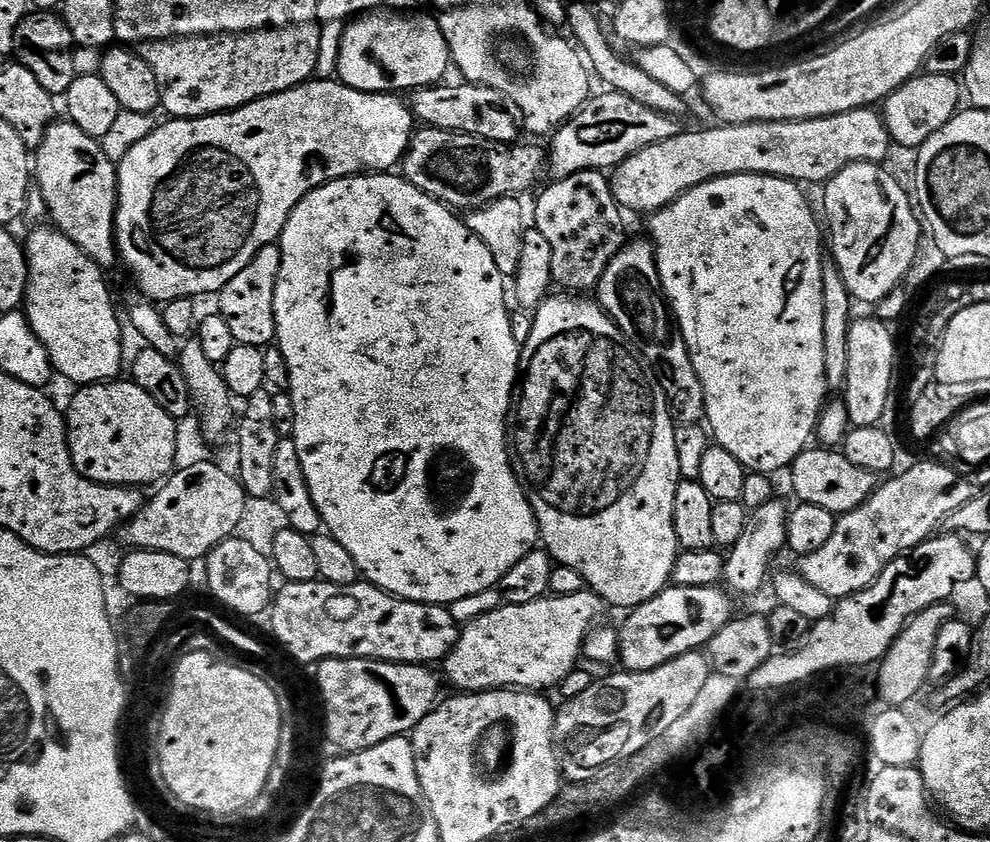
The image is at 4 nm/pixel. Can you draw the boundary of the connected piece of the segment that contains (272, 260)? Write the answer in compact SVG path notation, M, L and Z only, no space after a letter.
M279 243L268 244L252 259L244 270L234 274L230 282L218 294L219 315L223 316L230 334L234 334L237 344L267 348L276 339L276 315L274 314L274 294L278 274L282 266Z

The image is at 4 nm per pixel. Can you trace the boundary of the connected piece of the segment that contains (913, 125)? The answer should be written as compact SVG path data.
M917 74L882 101L884 125L893 145L919 150L946 122L962 108L962 84L952 76Z

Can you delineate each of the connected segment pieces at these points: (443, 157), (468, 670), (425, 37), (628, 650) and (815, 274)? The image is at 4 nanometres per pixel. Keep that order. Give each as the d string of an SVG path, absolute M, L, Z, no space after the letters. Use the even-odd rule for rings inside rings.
M424 126L413 131L409 139L402 161L402 175L411 184L418 186L418 190L430 194L453 210L483 208L484 205L491 203L493 200L502 199L503 196L519 197L539 178L540 171L545 171L545 149L542 150L535 148L532 144L524 143L503 144L474 134L451 132L450 130Z
M585 590L565 596L544 596L541 600L525 604L501 603L500 607L482 614L482 618L470 621L460 628L456 647L442 661L442 676L453 684L457 693L491 692L494 688L514 688L517 690L548 690L561 684L572 669L577 667L584 650L584 640L600 616L602 601L595 592Z
M373 10L363 13L345 27L340 39L340 53L336 76L340 83L359 92L404 94L409 90L433 87L445 79L452 64L452 53L435 15L423 16L420 12L386 12Z
M669 586L665 588L657 596L650 598L644 604L639 604L639 606L631 609L625 615L628 617L625 618L624 625L619 625L618 628L620 633L619 663L627 671L645 672L646 670L654 670L658 666L662 666L666 662L670 662L687 652L703 649L712 641L714 634L718 634L718 630L722 630L722 626L726 626L728 621L733 619L734 611L732 612L731 598L733 599L720 586L713 586L711 588L699 588L698 586L677 588Z
M742 174L741 176L723 176L717 180L711 180L705 184L694 186L686 194L682 194L672 204L667 204L661 208L659 212L651 213L652 220L652 236L650 235L650 243L656 249L656 265L660 271L660 287L664 290L664 295L670 305L670 311L679 327L684 341L688 347L690 354L690 362L694 362L694 370L698 374L698 378L702 382L702 390L704 391L704 420L710 429L710 436L717 444L721 444L726 450L730 450L730 454L734 454L734 458L738 458L738 462L742 462L742 466L748 472L767 472L776 474L779 468L787 469L791 466L800 453L809 447L810 441L813 439L816 431L816 421L820 418L820 413L824 410L826 397L824 395L830 392L828 379L826 378L826 362L824 361L824 335L822 334L822 270L824 269L825 253L820 253L820 232L822 236L822 224L816 221L816 216L812 213L812 208L808 205L808 200L804 197L805 189L801 187L797 181L783 180L780 176L755 176L754 174Z

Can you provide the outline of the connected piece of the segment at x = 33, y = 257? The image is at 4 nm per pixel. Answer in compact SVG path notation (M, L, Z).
M41 226L27 233L26 259L28 261L28 284L24 288L22 311L27 316L34 334L46 346L50 362L57 373L60 372L76 386L103 384L121 375L120 363L124 360L124 336L120 333L120 320L112 305L112 292L104 281L105 269L94 263L91 258L66 234L55 227Z

